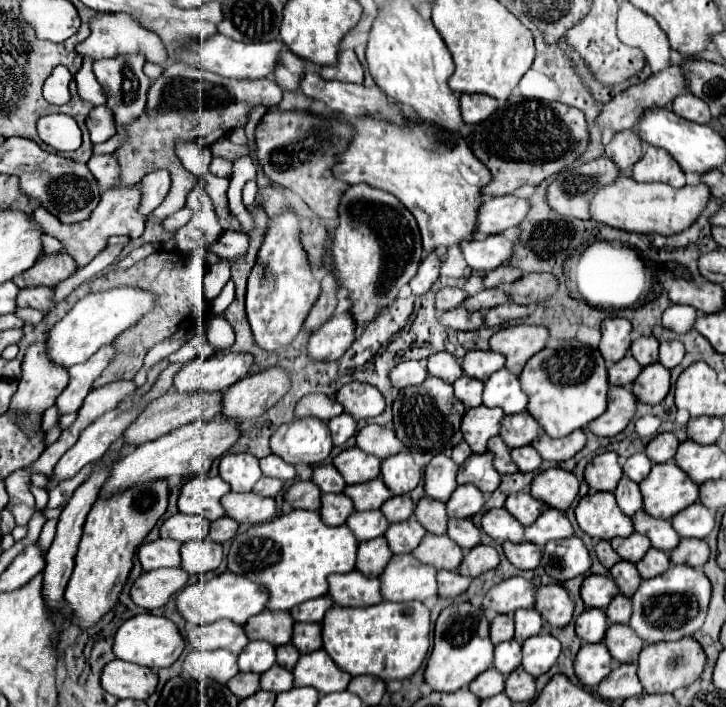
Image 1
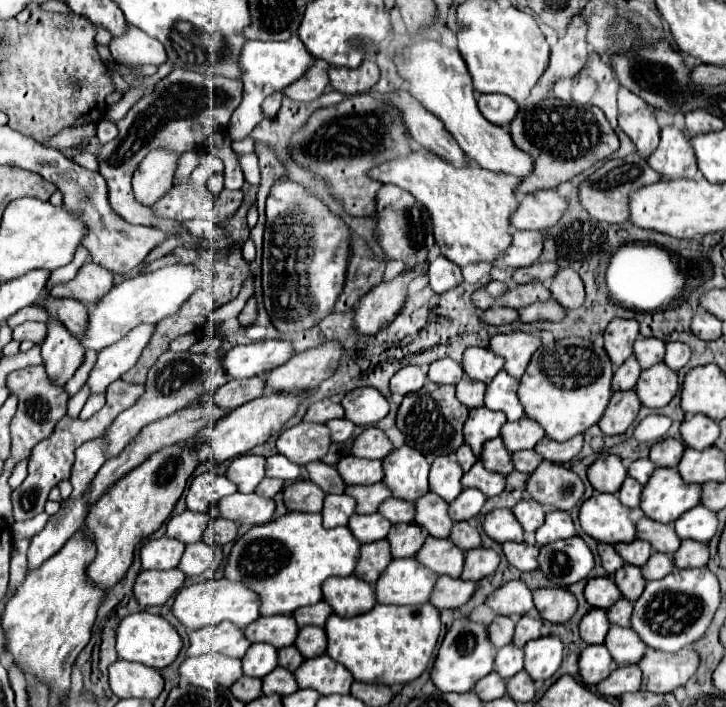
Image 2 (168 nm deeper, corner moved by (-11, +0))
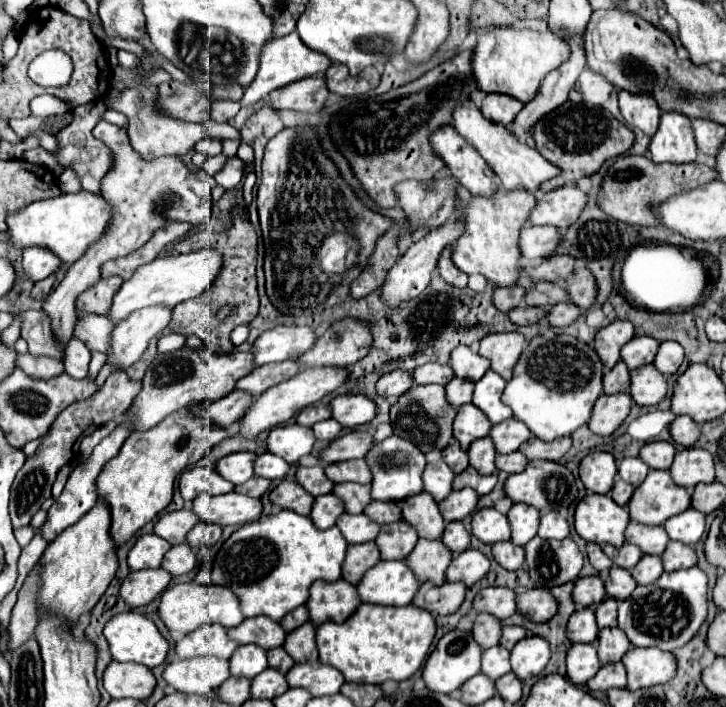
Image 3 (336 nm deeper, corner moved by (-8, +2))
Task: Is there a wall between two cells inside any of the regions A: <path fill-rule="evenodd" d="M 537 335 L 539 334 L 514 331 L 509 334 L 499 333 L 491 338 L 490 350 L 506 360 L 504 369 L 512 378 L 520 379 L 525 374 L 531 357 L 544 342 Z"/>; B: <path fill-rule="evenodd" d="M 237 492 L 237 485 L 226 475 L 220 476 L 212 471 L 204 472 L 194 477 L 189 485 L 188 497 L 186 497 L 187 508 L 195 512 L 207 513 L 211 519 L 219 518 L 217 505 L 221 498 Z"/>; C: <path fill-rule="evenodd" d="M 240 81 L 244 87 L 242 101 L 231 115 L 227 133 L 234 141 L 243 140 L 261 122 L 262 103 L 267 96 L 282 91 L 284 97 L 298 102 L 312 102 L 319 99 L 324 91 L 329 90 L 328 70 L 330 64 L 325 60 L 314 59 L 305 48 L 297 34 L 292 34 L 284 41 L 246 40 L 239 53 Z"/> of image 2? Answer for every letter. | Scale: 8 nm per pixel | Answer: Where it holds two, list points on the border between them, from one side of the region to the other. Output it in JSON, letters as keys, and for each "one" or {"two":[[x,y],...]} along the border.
{"A":"one","B":"one","C":{"two":[[314,59],[308,68],[282,91]]}}

